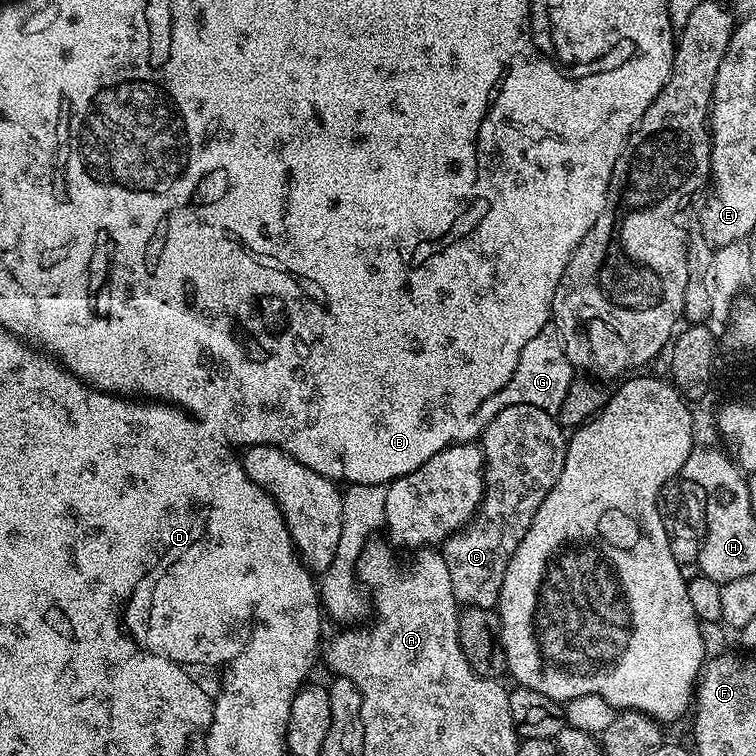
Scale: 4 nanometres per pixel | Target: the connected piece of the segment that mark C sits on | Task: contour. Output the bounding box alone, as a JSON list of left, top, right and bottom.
[442,405,568,609]

